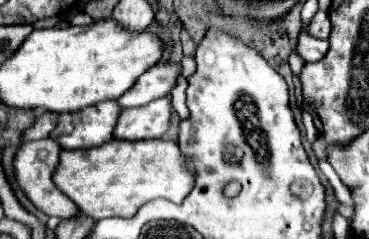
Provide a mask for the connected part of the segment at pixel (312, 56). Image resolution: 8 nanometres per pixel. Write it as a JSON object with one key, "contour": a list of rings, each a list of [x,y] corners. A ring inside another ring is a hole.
{"contour":[[[301,28],[301,36],[299,36],[299,44],[297,44],[297,54],[305,60],[305,62],[317,62],[327,54],[329,42],[327,40],[319,40],[313,38],[307,28]]]}

